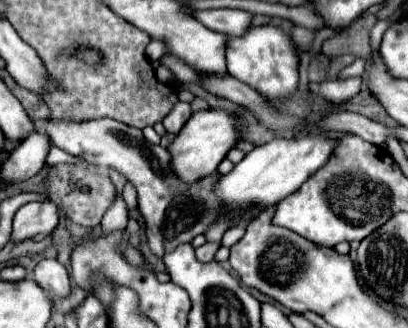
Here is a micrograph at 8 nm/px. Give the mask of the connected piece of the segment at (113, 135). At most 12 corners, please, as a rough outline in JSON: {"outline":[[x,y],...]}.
{"outline":[[45,119],[53,145],[119,171],[155,257],[221,213],[215,175],[183,183],[141,129]]}

